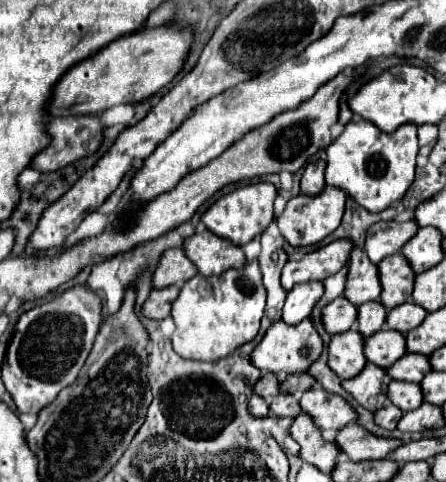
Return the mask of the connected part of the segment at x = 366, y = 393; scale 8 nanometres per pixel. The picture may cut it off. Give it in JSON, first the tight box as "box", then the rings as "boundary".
{"box":[342,363,392,411],"boundary":[[[368,363],[360,375],[356,375],[354,379],[342,381],[342,387],[348,393],[352,393],[354,399],[362,407],[366,407],[370,411],[378,411],[388,401],[388,383],[390,381],[392,379],[388,377],[388,373],[384,373],[384,369]]]}

